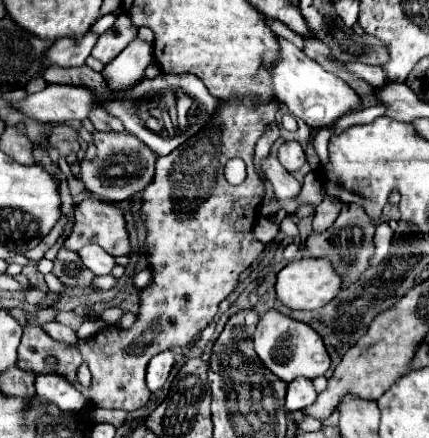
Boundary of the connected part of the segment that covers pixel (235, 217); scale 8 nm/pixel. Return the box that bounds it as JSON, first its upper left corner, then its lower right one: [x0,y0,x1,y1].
[18,99,280,411]

